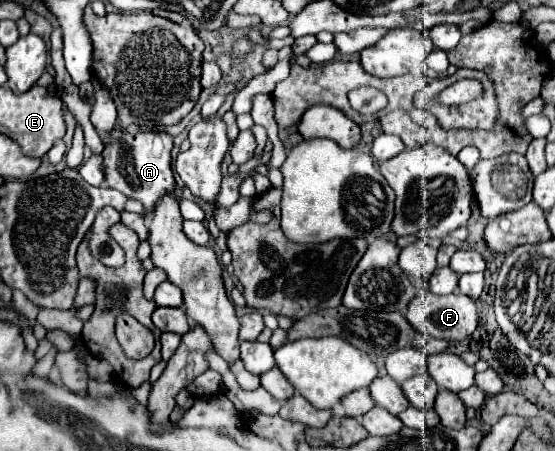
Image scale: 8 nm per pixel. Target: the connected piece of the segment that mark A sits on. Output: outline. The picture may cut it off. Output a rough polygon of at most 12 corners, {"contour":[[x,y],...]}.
{"contour":[[110,131],[106,185],[142,201],[174,189],[174,137]]}

